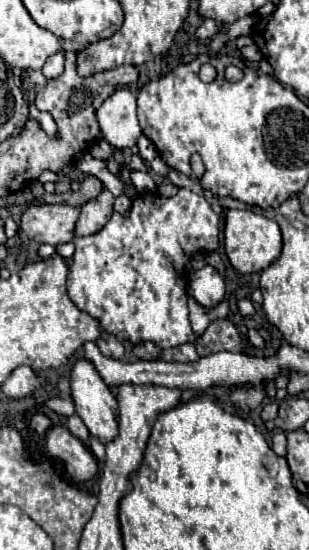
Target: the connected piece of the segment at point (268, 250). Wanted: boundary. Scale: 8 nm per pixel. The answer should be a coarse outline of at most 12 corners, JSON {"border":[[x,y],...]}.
{"border":[[228,209],[224,249],[238,273],[266,269],[282,251],[274,219]]}

